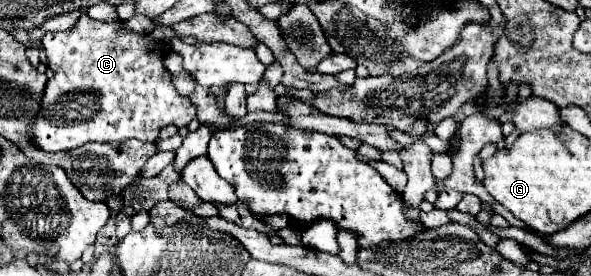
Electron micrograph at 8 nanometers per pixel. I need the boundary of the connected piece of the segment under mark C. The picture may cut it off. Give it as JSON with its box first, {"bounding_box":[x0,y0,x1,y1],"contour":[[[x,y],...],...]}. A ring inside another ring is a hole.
{"bounding_box":[29,16,195,152],"contour":[[[81,16],[67,32],[45,34],[43,48],[49,56],[49,68],[55,76],[45,84],[43,102],[39,114],[29,130],[29,142],[45,152],[67,152],[87,142],[121,142],[137,138],[143,142],[155,142],[161,128],[173,124],[177,128],[187,126],[195,118],[195,106],[187,102],[171,86],[167,70],[163,70],[163,54],[167,52],[161,40],[151,40],[145,34],[121,30],[123,22],[99,22]]]}

